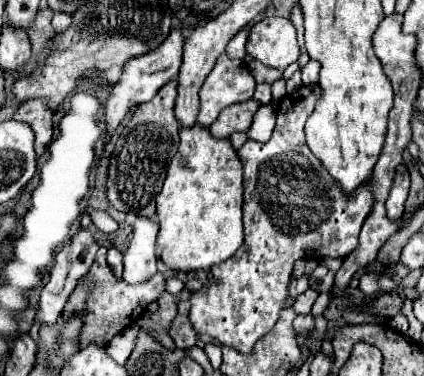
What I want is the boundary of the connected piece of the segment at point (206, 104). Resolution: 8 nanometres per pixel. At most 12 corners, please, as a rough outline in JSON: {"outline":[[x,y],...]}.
{"outline":[[222,54],[200,88],[200,126],[250,100],[256,82]]}

